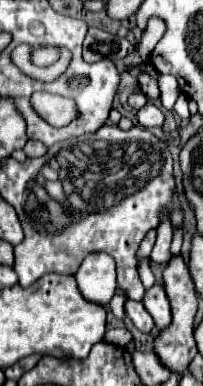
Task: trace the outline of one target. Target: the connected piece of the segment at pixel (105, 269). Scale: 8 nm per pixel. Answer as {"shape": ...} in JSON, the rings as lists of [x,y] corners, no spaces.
{"shape":[[[91,253],[75,273],[81,295],[97,305],[107,305],[115,295],[115,263],[107,253]]]}

